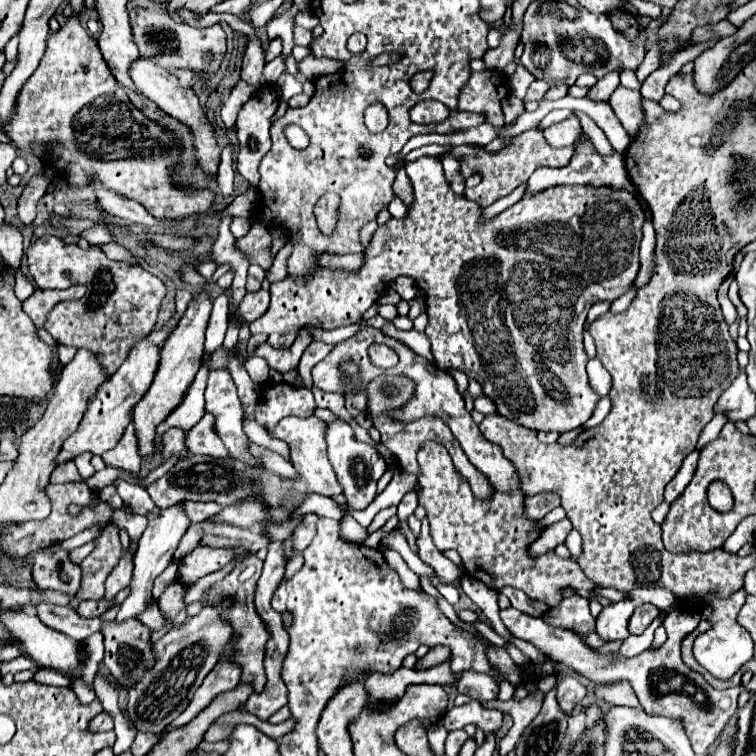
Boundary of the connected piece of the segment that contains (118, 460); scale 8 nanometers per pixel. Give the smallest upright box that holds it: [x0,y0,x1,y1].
[102,424,140,478]

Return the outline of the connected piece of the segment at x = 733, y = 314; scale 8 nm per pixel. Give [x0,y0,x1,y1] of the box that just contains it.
[718,278,738,324]

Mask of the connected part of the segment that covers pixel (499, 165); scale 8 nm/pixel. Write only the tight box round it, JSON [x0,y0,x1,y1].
[452,130,576,206]

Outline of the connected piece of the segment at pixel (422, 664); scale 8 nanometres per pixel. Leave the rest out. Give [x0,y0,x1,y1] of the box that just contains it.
[416,646,448,668]

